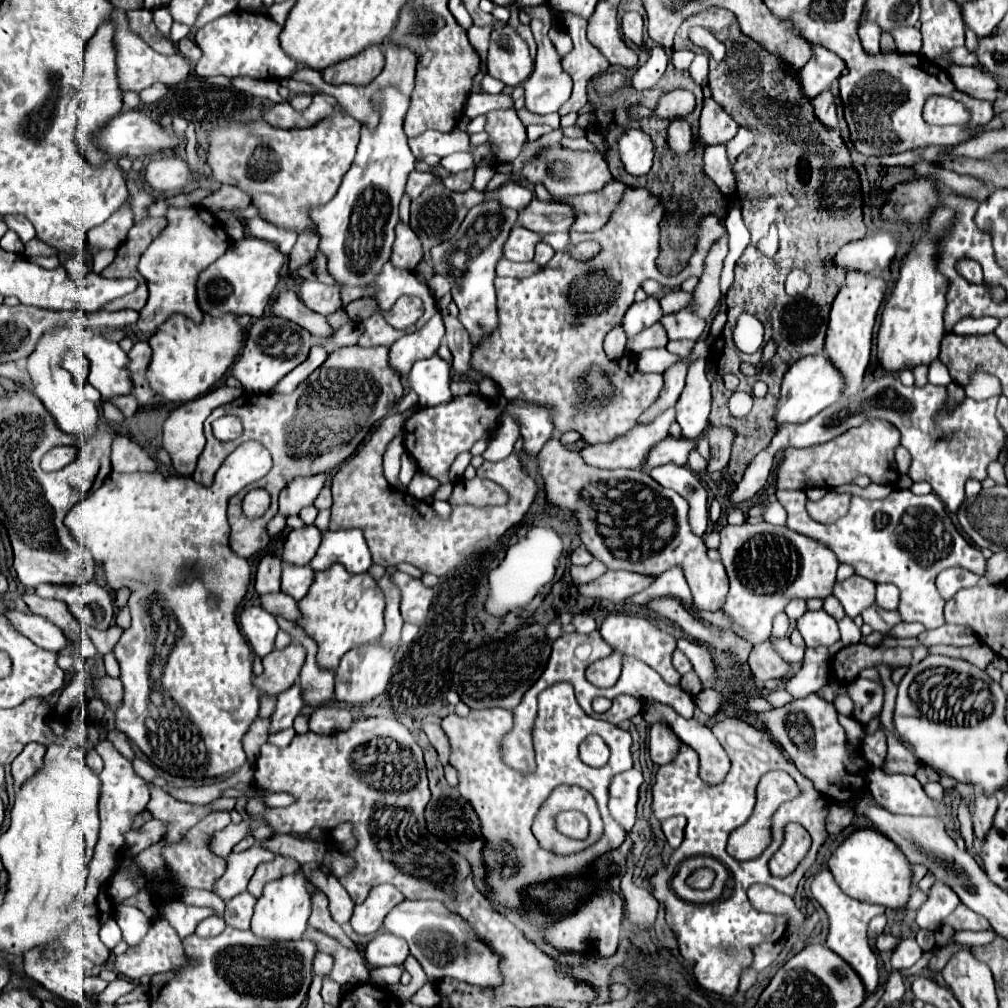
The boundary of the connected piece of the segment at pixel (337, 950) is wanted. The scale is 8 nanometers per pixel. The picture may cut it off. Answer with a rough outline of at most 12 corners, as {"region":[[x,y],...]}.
{"region":[[315,931],[305,933],[319,951],[333,955],[331,979],[363,983],[369,979],[365,959],[357,949]]}

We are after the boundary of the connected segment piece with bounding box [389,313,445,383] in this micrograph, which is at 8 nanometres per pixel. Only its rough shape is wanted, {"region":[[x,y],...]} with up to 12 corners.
{"region":[[437,313],[391,345],[403,383],[415,361],[437,353],[445,325]]}

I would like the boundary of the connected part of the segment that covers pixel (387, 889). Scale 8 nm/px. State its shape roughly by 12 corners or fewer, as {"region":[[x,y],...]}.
{"region":[[377,885],[355,905],[351,927],[377,933],[387,913],[405,901],[393,885]]}

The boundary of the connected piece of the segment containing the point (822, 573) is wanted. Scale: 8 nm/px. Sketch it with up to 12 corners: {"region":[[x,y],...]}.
{"region":[[769,523],[723,527],[721,611],[751,645],[791,599],[829,597],[825,543]]}

